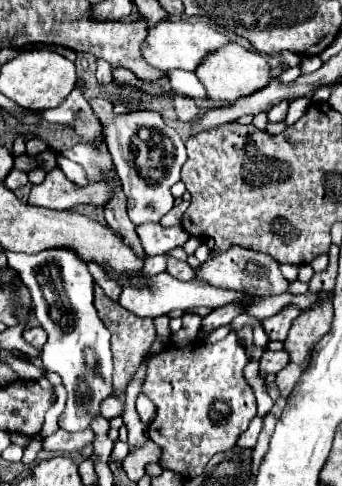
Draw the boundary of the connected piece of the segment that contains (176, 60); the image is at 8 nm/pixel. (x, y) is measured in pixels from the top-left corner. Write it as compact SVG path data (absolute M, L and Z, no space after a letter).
M162 20L156 26L148 28L148 36L146 36L144 44L140 46L140 50L142 50L144 60L162 72L172 70L172 68L196 70L196 64L200 64L202 56L224 46L226 42L228 42L228 38L224 34L220 34L218 30L214 30L212 26L208 26L204 22L192 24L192 22L182 22L182 20L178 20L178 22Z

